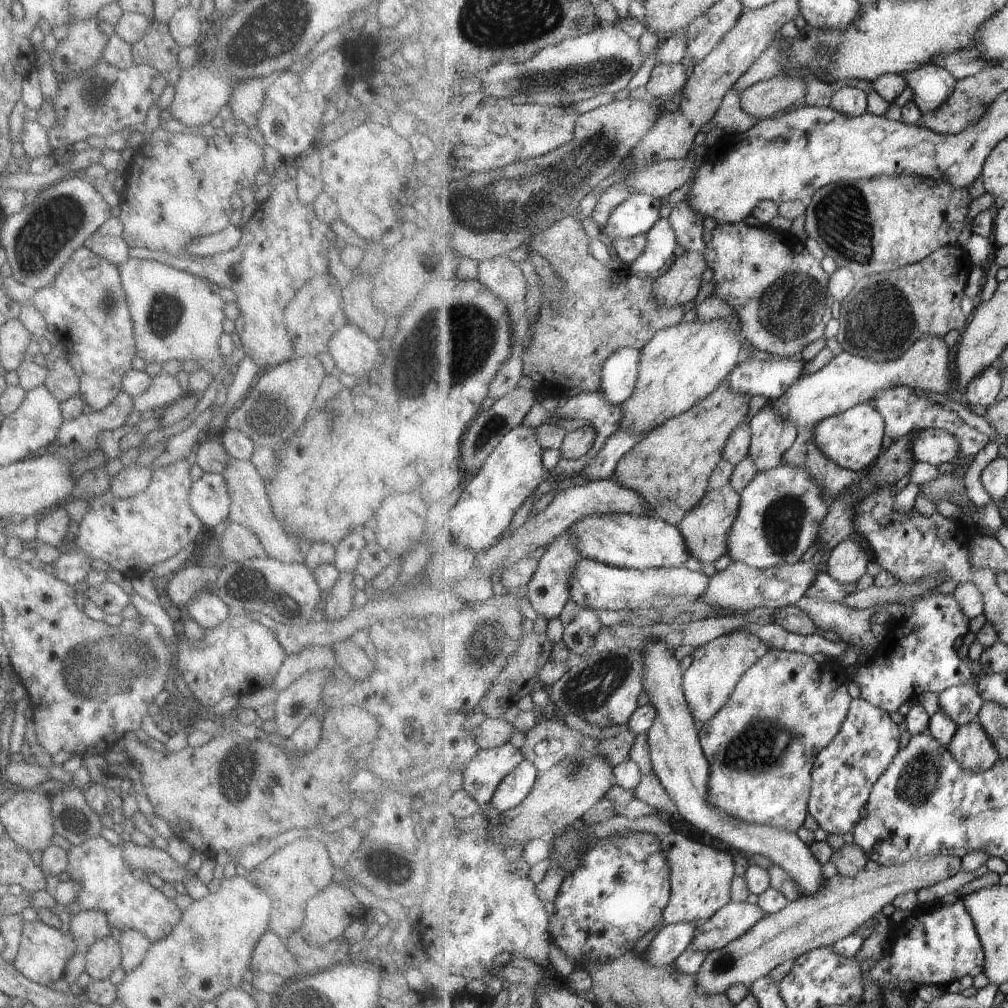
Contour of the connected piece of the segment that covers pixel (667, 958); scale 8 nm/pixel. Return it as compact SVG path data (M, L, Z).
M673 923L662 926L645 951L646 959L655 966L673 964L683 954L696 936L697 923Z

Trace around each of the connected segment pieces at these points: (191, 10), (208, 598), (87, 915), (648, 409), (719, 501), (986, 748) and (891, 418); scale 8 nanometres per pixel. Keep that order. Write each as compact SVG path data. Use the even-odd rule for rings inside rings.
M185 5L178 8L166 22L171 38L178 47L188 47L197 44L202 36L204 23L197 16L194 6Z
M209 590L199 592L196 598L186 602L184 615L191 617L203 630L220 625L233 611Z
M95 909L75 913L64 926L74 938L78 951L82 953L96 940L110 936L110 926L105 914Z
M735 312L731 319L703 322L696 318L693 322L683 322L660 330L652 338L652 341L641 350L637 386L633 396L620 406L622 408L622 419L618 426L619 430L626 430L639 438L644 438L652 430L662 427L672 418L686 413L719 388L721 382L727 379L729 374L742 362L746 348L745 332L740 326L740 317Z
M729 483L720 491L708 491L699 504L676 524L684 534L686 545L693 557L707 565L717 562L721 556L728 554L728 534L736 521L740 504L740 494Z
M978 719L958 727L948 747L956 761L969 774L992 769L1001 760L997 747Z
M905 385L894 386L882 390L876 398L872 398L867 403L872 404L884 415L886 422L885 450L902 436L912 436L923 429L943 429L956 436L960 442L959 457L968 456L973 458L989 444L989 436L985 436L979 430L971 428L967 422L961 420L961 416L957 412L949 410L946 406L942 406L937 402L933 402L931 398L927 398L927 394L921 389L914 389Z

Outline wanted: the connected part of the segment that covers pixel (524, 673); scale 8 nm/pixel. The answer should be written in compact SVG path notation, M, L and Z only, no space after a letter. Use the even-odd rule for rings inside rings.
M531 632L527 635L524 634L519 650L512 656L508 665L504 668L504 672L496 678L492 689L487 693L487 696L484 696L484 700L480 702L478 710L489 719L501 719L504 710L517 704L519 698L529 696L531 692L541 685L540 672L551 660L551 652L553 652L553 643L546 633L535 634Z

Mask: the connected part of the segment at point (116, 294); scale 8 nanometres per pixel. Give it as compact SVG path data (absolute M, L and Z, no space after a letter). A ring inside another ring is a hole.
M77 248L67 264L58 270L59 274L43 288L33 291L29 304L37 311L46 324L54 326L57 342L78 378L78 394L93 411L101 410L121 392L120 380L131 369L131 359L135 357L135 347L130 323L130 314L120 285L116 265L99 258L92 250Z

